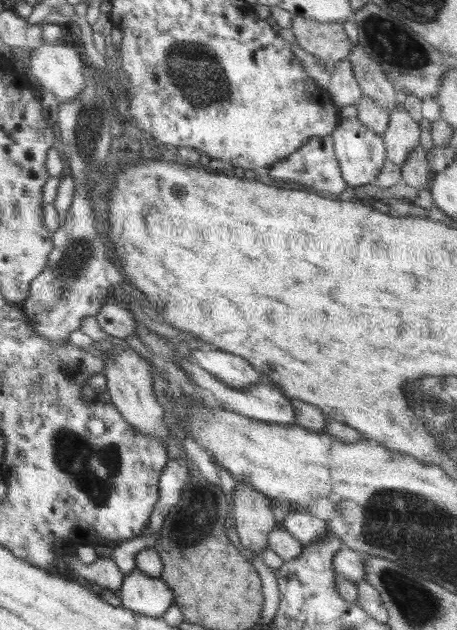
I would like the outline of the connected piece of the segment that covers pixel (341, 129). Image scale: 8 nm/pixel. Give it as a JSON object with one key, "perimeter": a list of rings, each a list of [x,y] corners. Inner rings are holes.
{"perimeter":[[[346,118],[339,119],[330,136],[334,144],[335,156],[338,160],[342,177],[347,185],[372,184],[387,160],[386,146],[381,134],[368,129],[358,118]]]}

